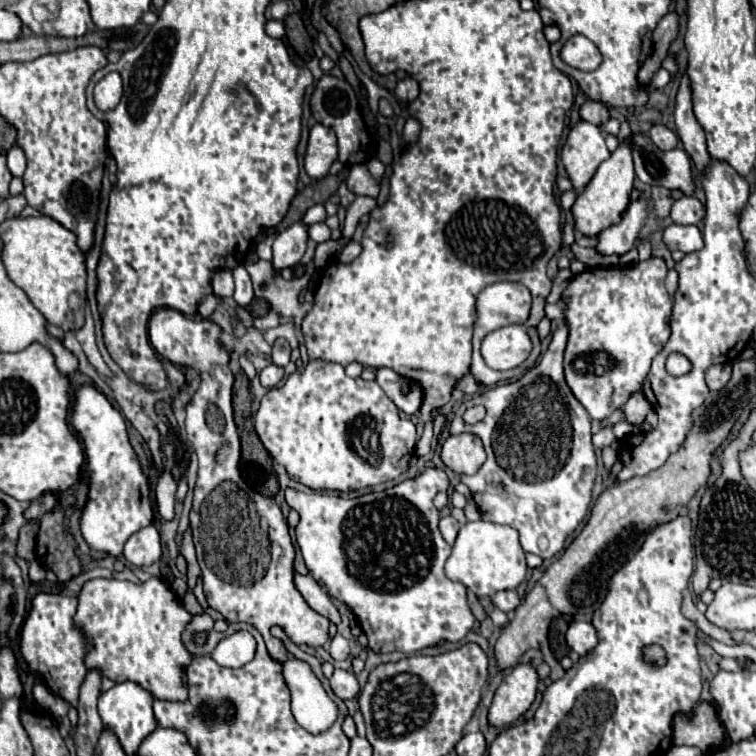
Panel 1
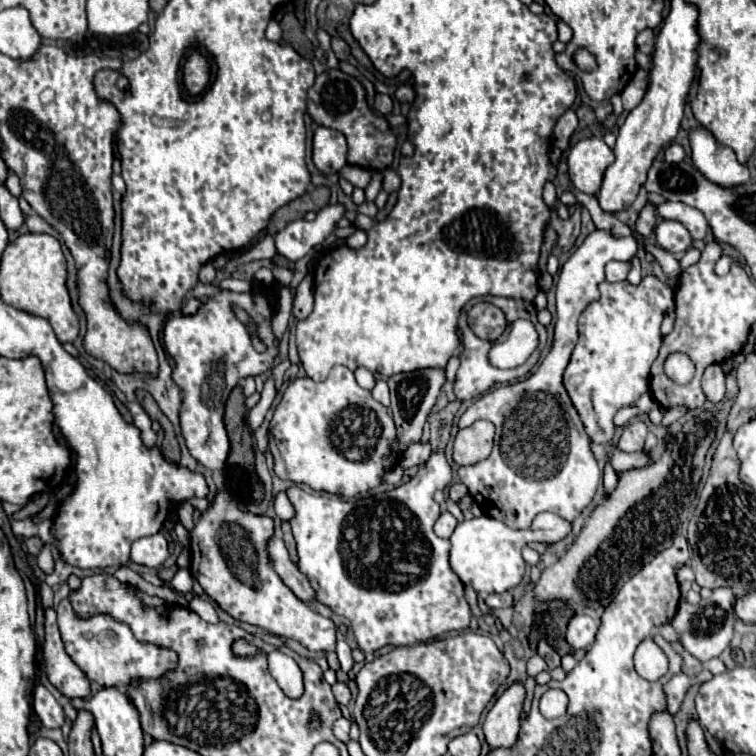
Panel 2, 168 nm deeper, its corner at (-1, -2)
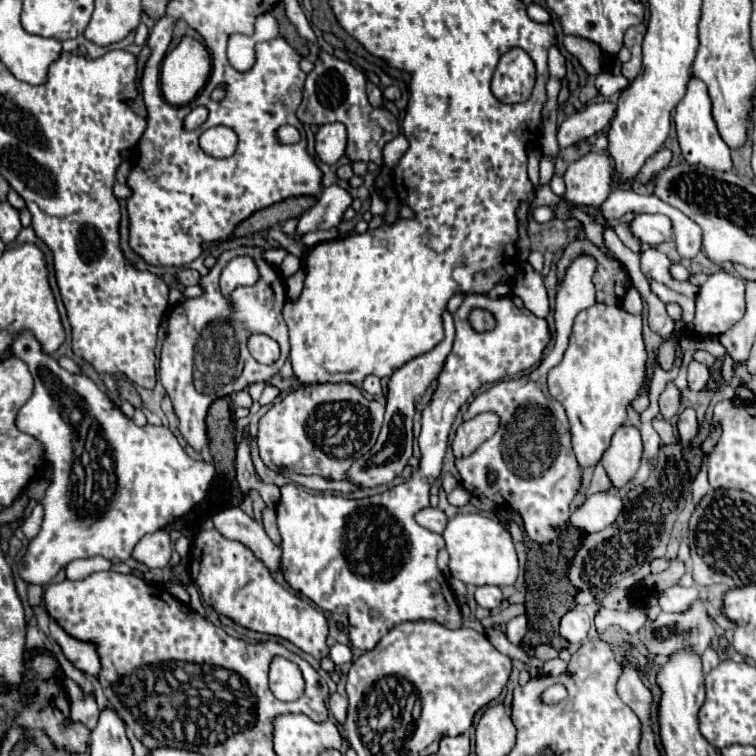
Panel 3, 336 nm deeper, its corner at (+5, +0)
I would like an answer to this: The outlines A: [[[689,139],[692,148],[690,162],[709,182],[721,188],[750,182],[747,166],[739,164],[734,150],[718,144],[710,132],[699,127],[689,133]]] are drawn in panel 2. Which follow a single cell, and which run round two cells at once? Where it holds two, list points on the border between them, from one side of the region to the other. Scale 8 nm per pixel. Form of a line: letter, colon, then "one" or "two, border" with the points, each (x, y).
A: one

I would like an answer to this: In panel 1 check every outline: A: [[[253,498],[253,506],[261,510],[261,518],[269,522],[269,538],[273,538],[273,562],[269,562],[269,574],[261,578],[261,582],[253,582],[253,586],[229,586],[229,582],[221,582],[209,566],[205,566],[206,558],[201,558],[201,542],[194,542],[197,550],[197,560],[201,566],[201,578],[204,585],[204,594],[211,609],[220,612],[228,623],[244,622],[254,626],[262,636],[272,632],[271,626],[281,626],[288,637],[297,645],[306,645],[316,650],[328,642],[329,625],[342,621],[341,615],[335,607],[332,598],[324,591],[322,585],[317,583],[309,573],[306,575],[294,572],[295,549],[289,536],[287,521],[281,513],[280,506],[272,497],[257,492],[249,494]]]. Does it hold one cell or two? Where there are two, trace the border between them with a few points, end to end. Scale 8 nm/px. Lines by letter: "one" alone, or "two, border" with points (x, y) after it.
A: two, border (294, 572), (292, 581), (300, 596), (313, 609), (330, 621)

